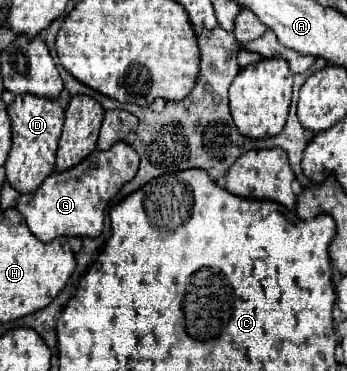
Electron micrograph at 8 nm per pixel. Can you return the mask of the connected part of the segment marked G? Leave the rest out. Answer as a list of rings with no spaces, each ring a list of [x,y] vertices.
[[[115,143],[109,151],[95,149],[73,169],[63,173],[51,173],[45,183],[35,191],[21,195],[17,211],[25,217],[29,229],[37,239],[49,243],[59,235],[97,237],[103,227],[103,213],[107,203],[119,193],[123,183],[135,177],[139,169],[139,155],[127,143]]]

